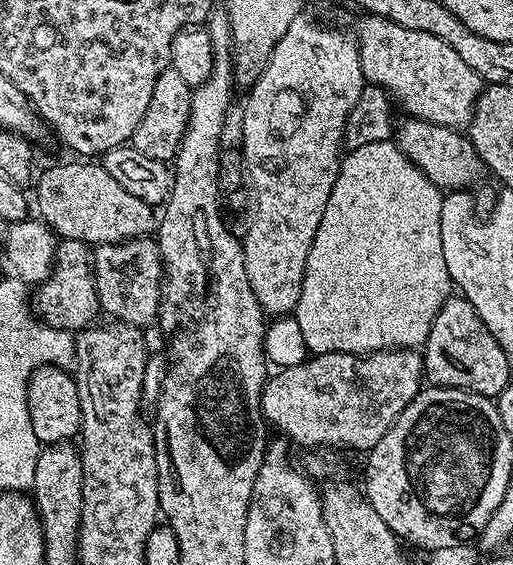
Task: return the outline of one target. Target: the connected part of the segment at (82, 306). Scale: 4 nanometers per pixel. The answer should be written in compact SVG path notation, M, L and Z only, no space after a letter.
M61 240L57 246L57 262L53 273L44 282L36 285L31 296L31 307L41 323L65 332L78 333L92 325L99 316L97 287L93 277L90 245L82 240Z

